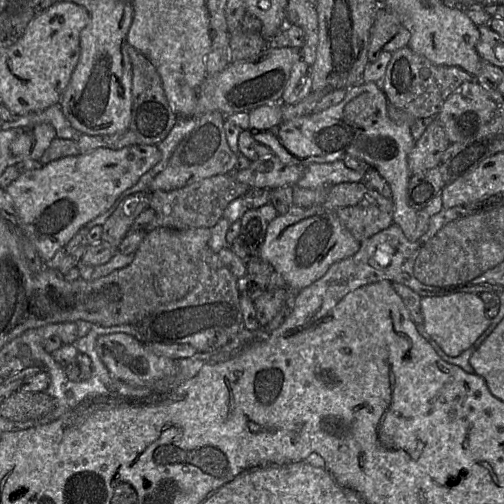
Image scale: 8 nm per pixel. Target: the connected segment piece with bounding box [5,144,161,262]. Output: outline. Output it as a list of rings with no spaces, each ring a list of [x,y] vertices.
[[[134,144],[119,150],[97,148],[23,172],[5,191],[16,210],[19,227],[46,262],[86,223],[107,211],[123,191],[136,184],[160,160],[157,145]]]

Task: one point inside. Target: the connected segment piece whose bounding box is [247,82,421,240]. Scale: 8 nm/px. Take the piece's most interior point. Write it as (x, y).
(359, 126)

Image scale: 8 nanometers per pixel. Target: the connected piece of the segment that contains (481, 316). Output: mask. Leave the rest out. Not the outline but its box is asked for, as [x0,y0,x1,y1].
[421,292,491,357]

